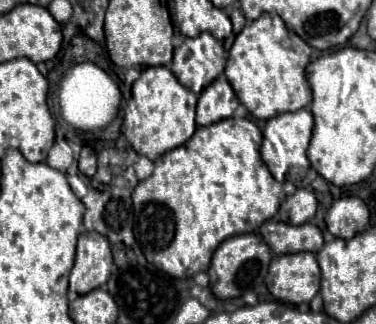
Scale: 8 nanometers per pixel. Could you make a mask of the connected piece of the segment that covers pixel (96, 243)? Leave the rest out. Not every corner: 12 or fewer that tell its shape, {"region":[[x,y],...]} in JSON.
{"region":[[98,233],[78,237],[70,291],[84,295],[110,277],[112,251]]}

